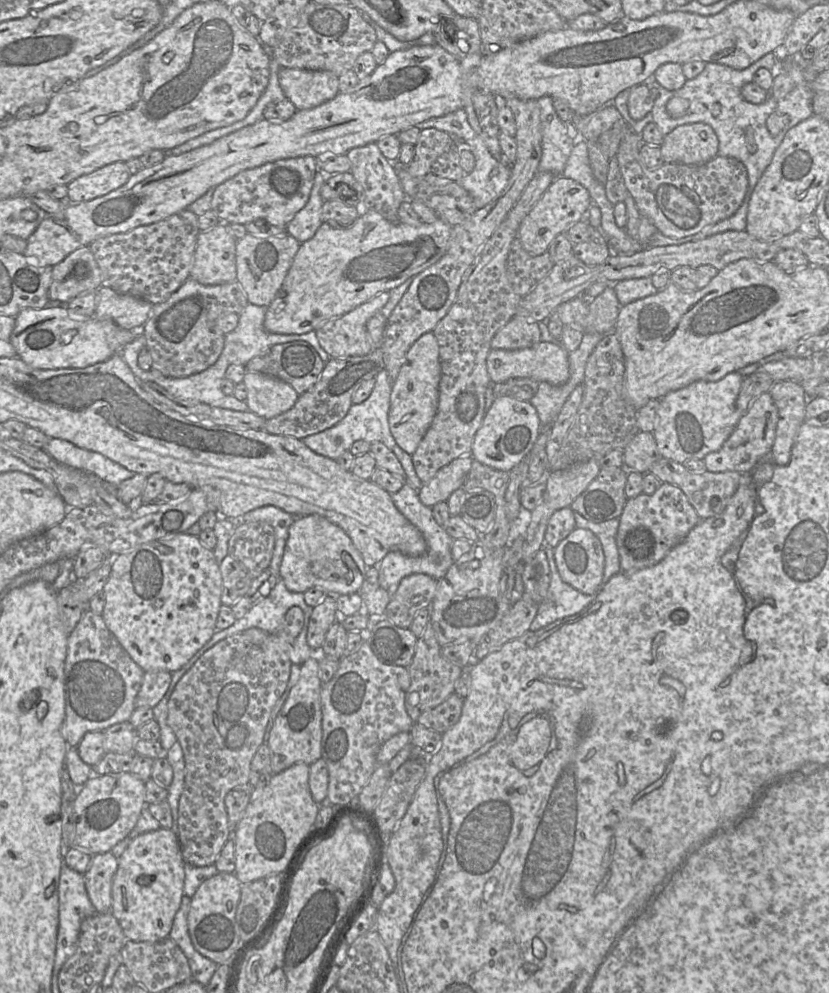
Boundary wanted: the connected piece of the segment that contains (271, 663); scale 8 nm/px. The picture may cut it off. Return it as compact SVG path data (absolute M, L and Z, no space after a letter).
M293 606L286 612L282 628L276 633L269 634L263 642L255 642L254 640L249 639L249 637L246 637L244 633L238 633L219 641L207 650L179 679L169 698L167 724L174 732L177 741L182 748L185 761L184 787L180 795L178 806L178 841L184 861L192 866L204 867L214 865L225 843L232 836L232 830L229 826L224 802L225 796L233 788L249 783L251 761L257 749L264 743L264 735L272 709L287 688L292 666L290 660L290 646L294 638L300 633L303 621L303 611L299 607Z

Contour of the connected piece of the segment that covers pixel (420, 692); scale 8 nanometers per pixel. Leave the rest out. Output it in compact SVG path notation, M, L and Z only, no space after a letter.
M429 621L423 633L417 638L412 662L407 667L411 682L405 695L405 708L414 723L423 712L435 708L451 696L457 680L463 674L464 668L444 658L440 649L441 646Z

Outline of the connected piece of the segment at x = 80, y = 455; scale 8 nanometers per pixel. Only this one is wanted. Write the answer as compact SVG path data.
M50 438L44 450L58 463L95 474L113 486L136 474L100 453L79 448L67 440Z

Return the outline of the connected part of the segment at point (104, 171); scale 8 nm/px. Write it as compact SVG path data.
M125 162L107 164L71 181L67 185L67 200L80 203L104 196L124 185L130 176Z

